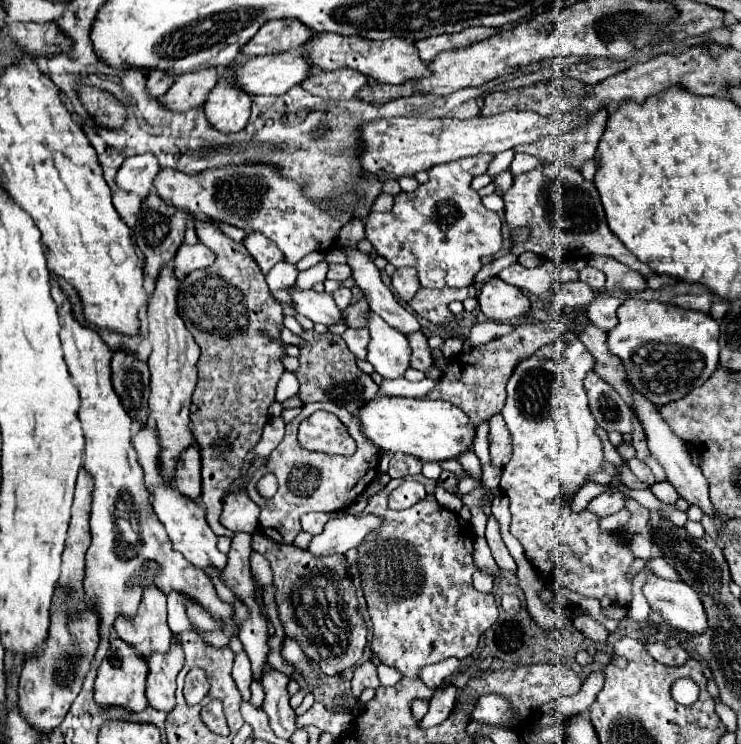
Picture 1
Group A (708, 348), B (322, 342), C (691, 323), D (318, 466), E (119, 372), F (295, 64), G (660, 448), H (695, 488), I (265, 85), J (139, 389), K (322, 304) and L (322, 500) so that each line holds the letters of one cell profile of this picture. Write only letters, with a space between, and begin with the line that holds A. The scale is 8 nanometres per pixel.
A C
B
D L
E J
F I
G H
K

